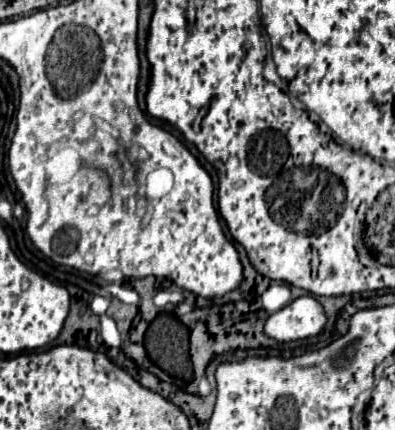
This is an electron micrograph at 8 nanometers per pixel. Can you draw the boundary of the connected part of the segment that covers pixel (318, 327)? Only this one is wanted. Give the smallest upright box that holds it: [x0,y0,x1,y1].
[263,296,327,342]

